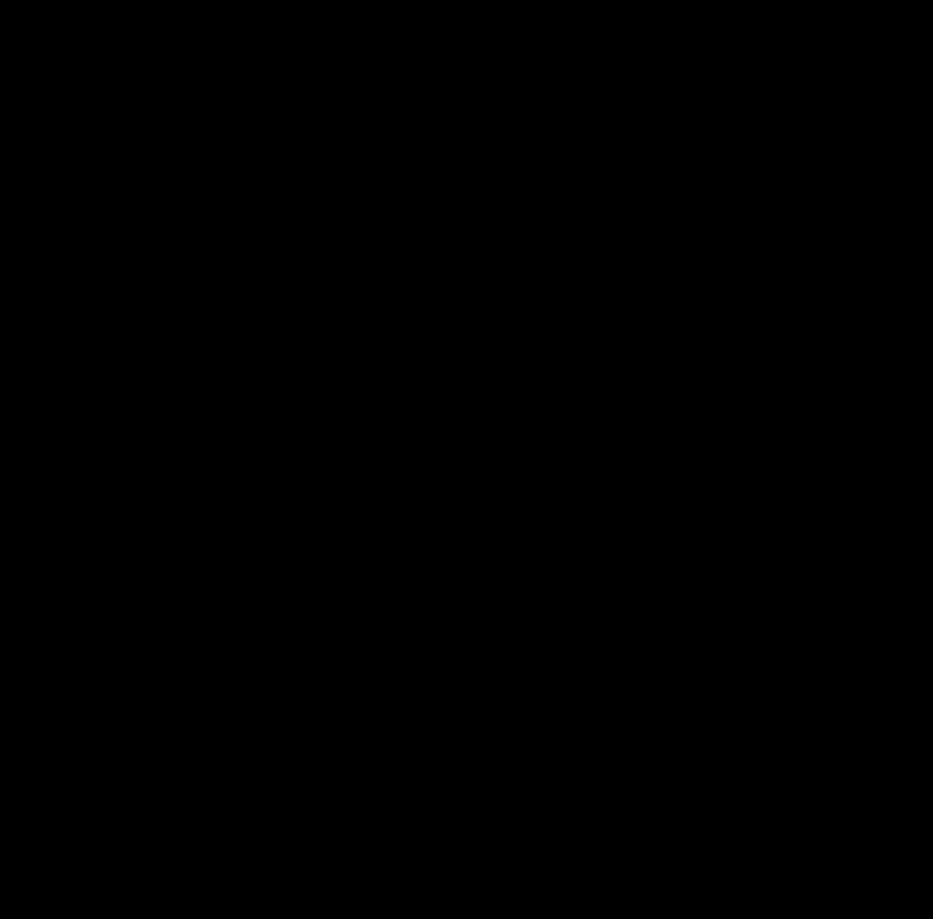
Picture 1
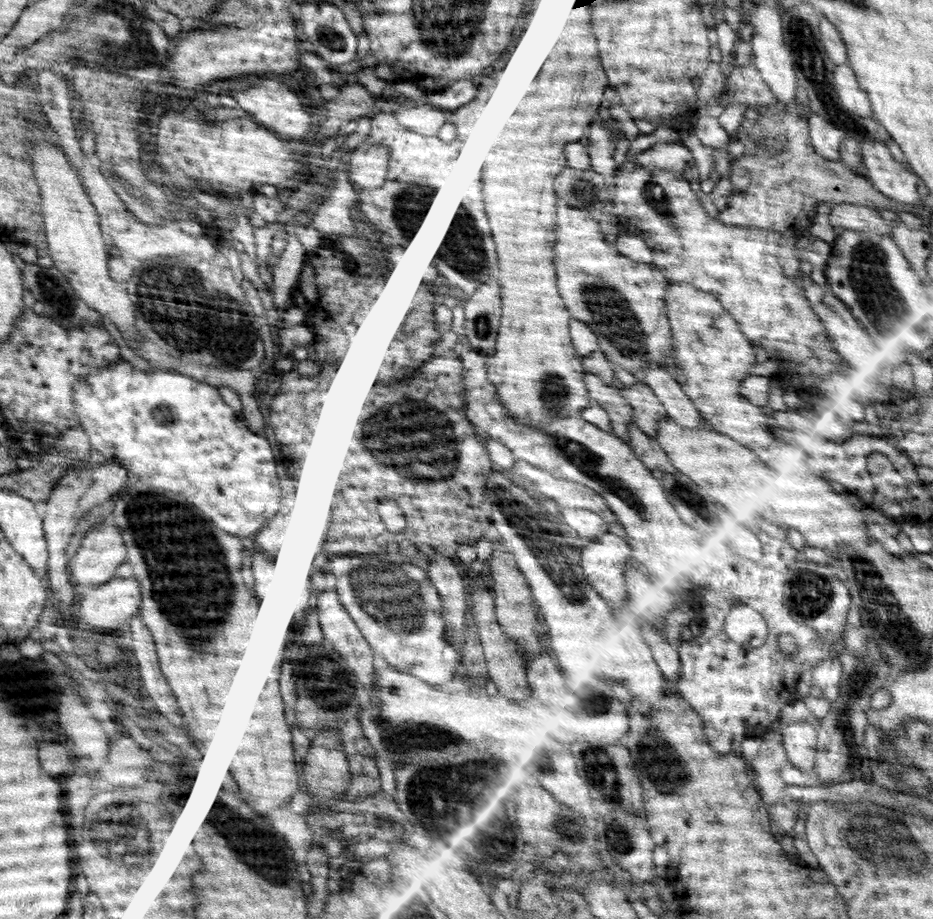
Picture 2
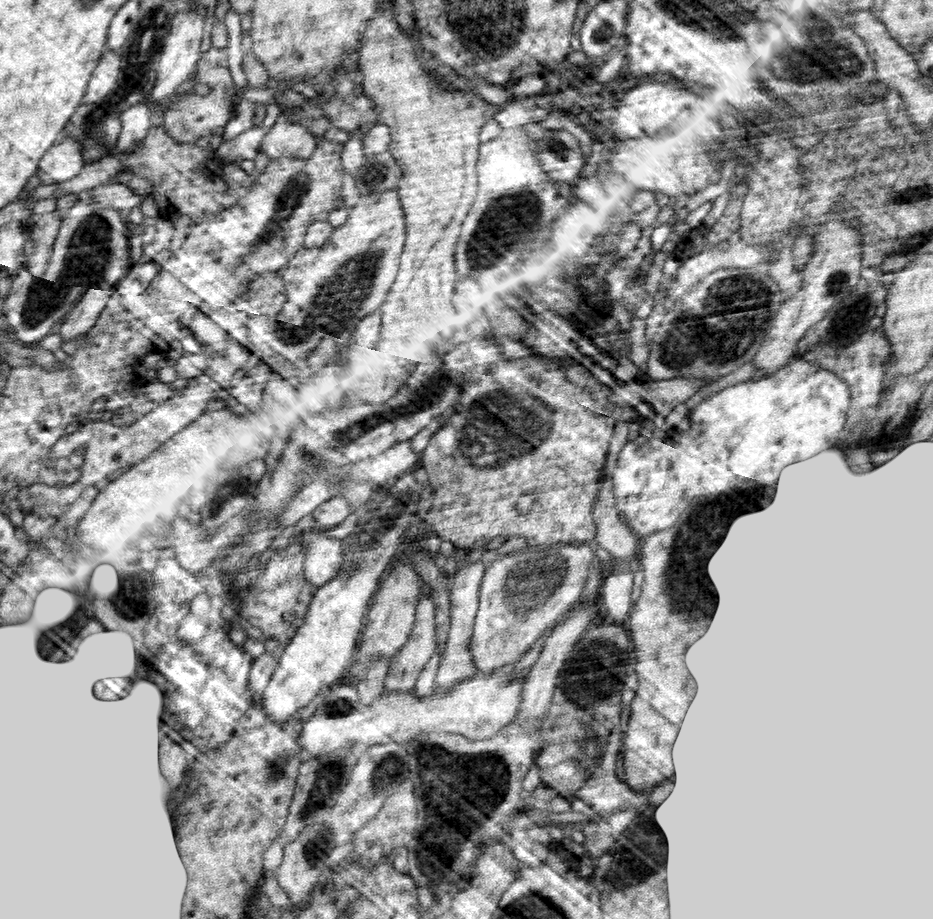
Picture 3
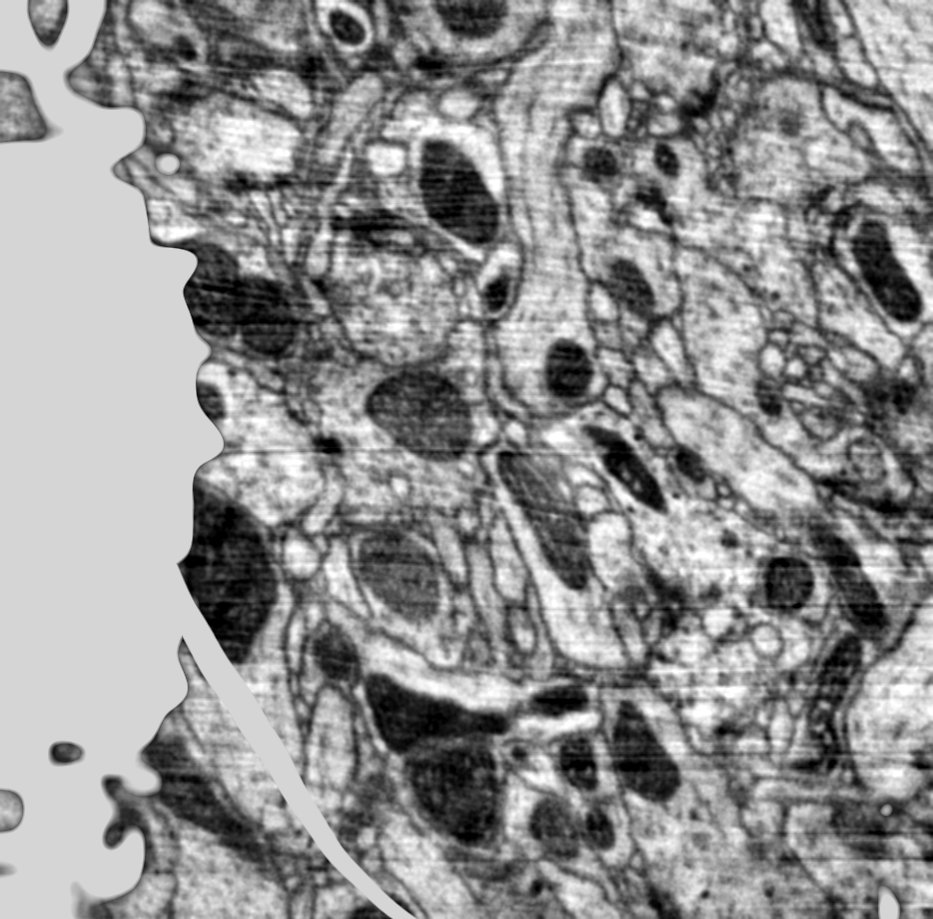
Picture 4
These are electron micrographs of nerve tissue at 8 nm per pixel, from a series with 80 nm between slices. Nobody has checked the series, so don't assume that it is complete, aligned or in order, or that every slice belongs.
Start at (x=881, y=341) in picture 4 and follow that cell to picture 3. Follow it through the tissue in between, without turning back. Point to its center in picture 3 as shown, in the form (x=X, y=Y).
(x=82, y=317)

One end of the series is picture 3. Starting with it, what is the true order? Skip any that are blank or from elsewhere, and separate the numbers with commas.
3, 2, 4

